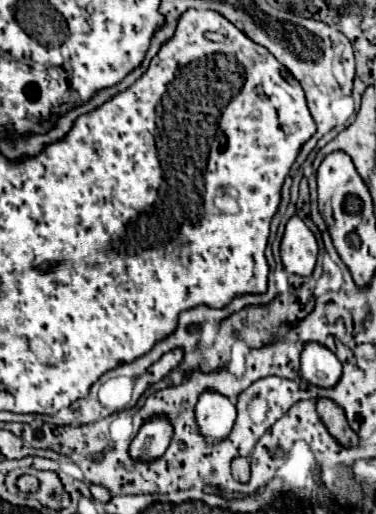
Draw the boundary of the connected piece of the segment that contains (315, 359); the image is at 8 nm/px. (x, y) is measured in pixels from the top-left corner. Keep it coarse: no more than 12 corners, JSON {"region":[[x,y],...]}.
{"region":[[305,342],[301,376],[335,386],[341,362],[327,346]]}

